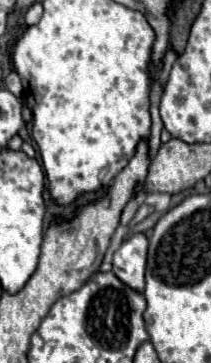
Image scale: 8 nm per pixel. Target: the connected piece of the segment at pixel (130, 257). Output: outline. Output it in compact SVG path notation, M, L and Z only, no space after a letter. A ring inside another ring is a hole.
M137 233L121 243L113 257L113 273L133 291L143 293L145 287L145 257L147 257L147 237Z

